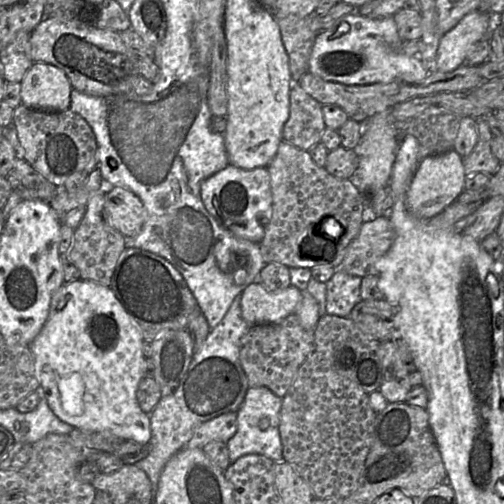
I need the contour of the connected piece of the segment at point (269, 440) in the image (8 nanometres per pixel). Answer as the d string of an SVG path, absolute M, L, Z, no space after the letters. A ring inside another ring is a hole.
M267 387L248 388L245 399L237 411L237 431L227 442L230 463L236 462L240 457L248 454L263 455L274 462L285 461L282 453L282 443L280 437L280 411L282 408L282 398L275 395ZM262 418L268 418L270 423L266 430L259 427Z

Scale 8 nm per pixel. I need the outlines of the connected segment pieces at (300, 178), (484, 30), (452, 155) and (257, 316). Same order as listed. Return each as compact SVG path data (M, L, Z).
M282 141L277 153L267 166L272 191L272 209L260 251L264 262L281 263L288 268L308 268L330 266L338 269L350 243L357 237L363 220L365 198L350 179L338 179L317 166L308 151Z
M479 10L468 13L440 39L437 49L439 72L451 72L465 64L470 48L490 33L489 15Z
M455 150L425 157L419 162L407 190L407 209L416 217L433 218L451 205L463 192L465 179L462 157Z
M258 280L241 293L241 313L250 325L271 324L294 314L302 299L302 291L293 285L268 291Z

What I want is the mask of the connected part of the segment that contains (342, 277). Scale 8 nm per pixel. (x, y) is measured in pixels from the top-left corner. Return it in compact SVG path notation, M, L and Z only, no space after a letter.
M336 270L326 284L326 314L348 317L353 307L361 301L362 278Z

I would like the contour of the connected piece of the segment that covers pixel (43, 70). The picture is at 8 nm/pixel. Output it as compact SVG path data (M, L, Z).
M34 62L24 75L21 102L28 108L43 111L64 111L70 107L72 86L58 67Z

